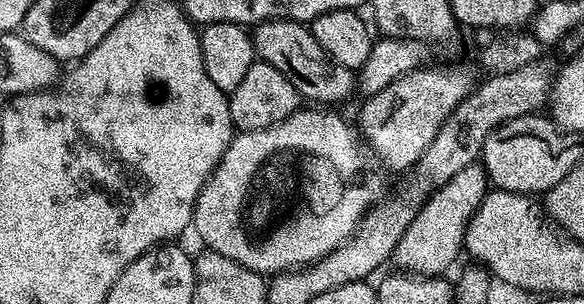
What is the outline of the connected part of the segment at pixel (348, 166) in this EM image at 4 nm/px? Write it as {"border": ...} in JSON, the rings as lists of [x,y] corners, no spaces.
{"border":[[[309,106],[304,110],[298,110],[288,116],[283,122],[273,124],[269,128],[260,128],[250,132],[238,131],[234,135],[233,141],[227,146],[223,158],[215,166],[215,170],[209,176],[209,181],[203,186],[199,198],[193,204],[193,223],[192,231],[197,231],[197,236],[202,240],[204,247],[210,252],[218,252],[235,262],[239,266],[247,266],[247,270],[260,272],[266,278],[272,278],[282,272],[304,268],[314,264],[316,260],[323,259],[327,254],[331,254],[344,244],[350,236],[354,235],[357,225],[360,224],[365,213],[382,199],[386,191],[385,180],[377,173],[379,169],[378,161],[375,159],[372,148],[359,135],[358,129],[353,128],[341,116],[336,116],[333,110],[318,110],[316,107]]]}

